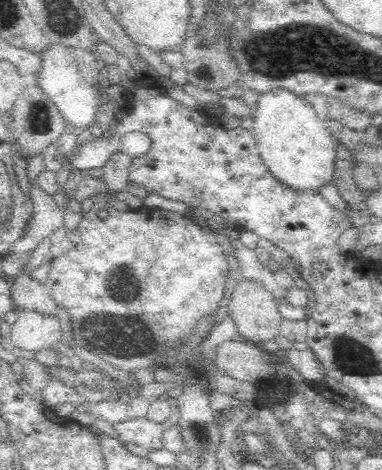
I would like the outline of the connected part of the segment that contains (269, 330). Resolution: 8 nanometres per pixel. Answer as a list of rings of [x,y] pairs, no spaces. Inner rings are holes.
[[[253,280],[235,286],[229,302],[229,316],[237,322],[239,338],[254,344],[278,337],[283,322],[272,292]]]

